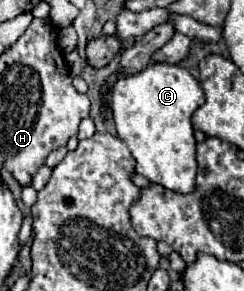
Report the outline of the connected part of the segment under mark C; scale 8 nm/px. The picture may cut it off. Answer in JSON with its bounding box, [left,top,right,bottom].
[111,62,205,194]

